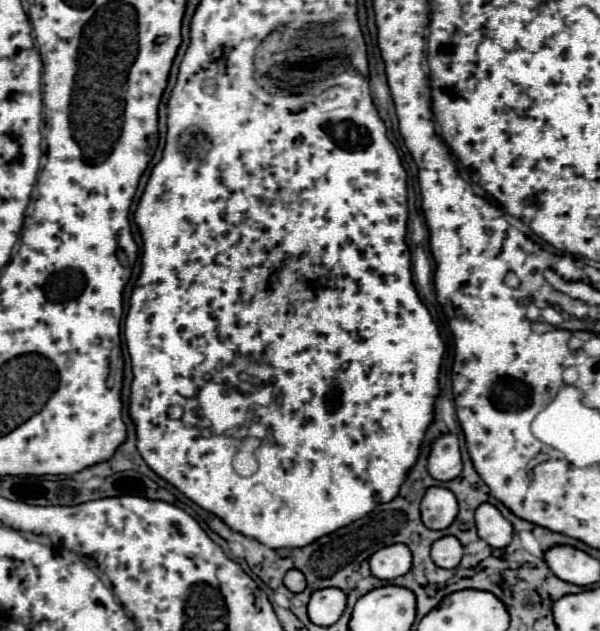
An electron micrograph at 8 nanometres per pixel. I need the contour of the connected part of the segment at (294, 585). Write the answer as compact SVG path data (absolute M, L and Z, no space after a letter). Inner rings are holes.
M292 569L292 571L288 571L286 577L284 577L284 585L286 585L286 589L290 589L292 593L302 593L302 591L306 589L306 579L304 579L304 575L302 575L298 569Z

